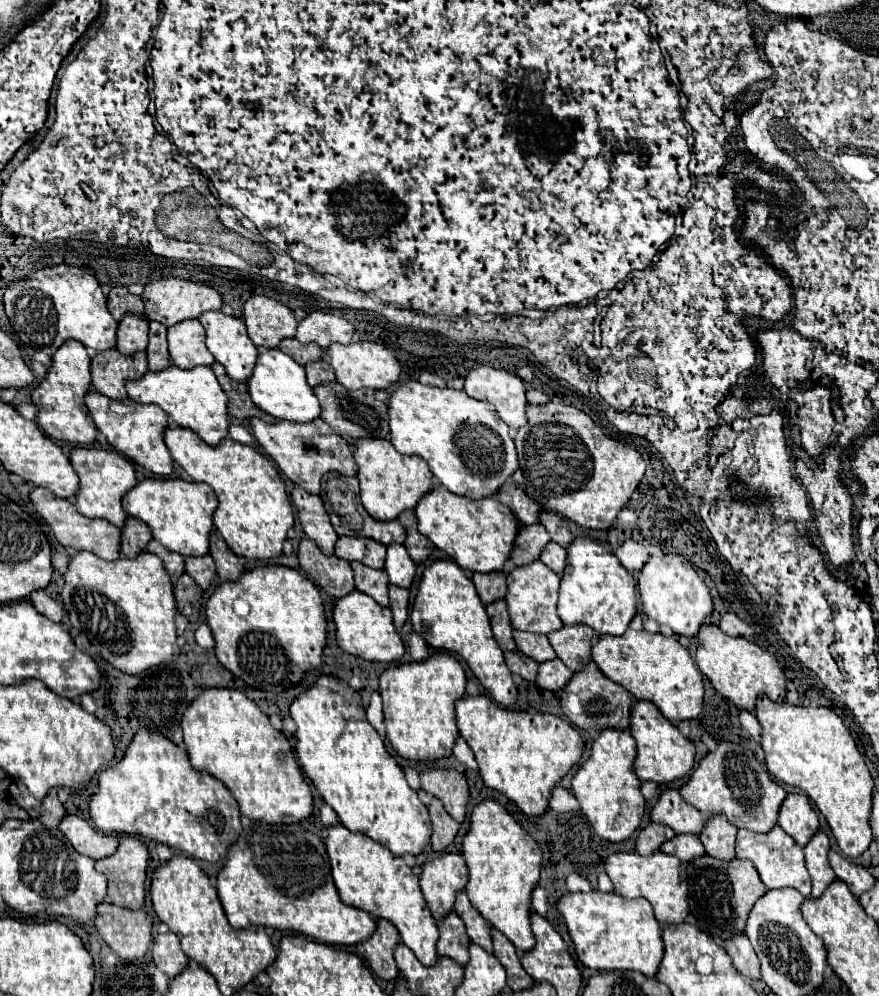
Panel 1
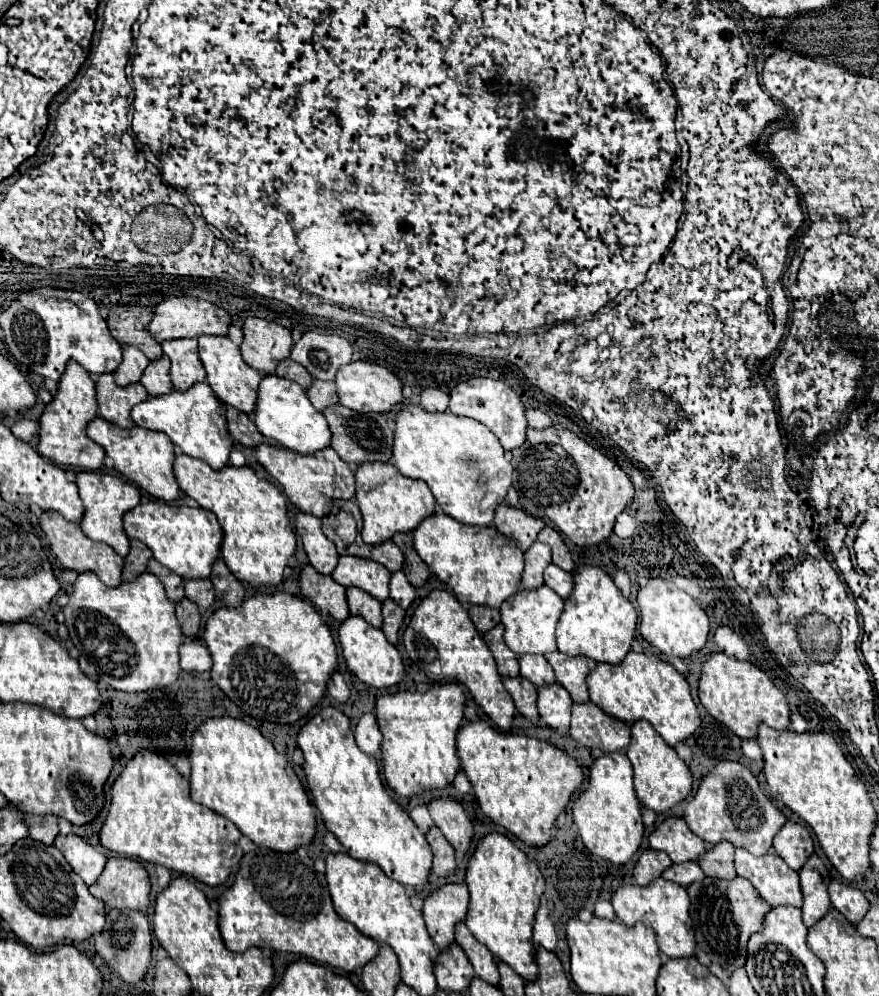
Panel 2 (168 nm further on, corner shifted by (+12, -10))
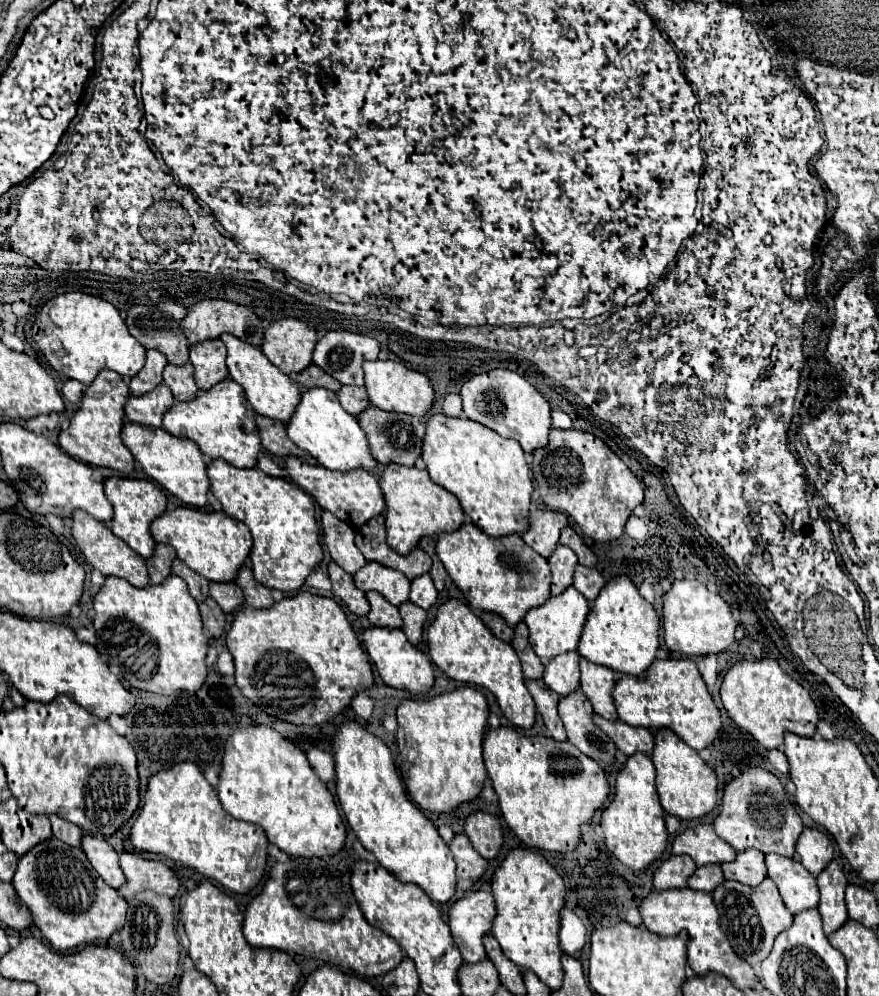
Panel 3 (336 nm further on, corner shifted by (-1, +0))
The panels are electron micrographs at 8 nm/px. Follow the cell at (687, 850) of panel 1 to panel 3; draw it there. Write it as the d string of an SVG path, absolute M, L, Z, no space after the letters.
M704 865L704 867L698 867L696 873L692 873L692 877L688 879L688 887L698 891L712 891L722 881L724 881L724 875L720 865Z

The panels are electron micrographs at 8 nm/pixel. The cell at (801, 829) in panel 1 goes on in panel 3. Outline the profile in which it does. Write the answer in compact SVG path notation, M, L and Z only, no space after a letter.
M804 827L796 841L796 857L816 877L834 857L832 841L822 831Z

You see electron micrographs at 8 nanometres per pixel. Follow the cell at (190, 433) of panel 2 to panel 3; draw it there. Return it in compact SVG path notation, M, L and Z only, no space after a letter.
M224 379L208 391L198 391L190 401L176 401L172 409L164 413L164 429L176 437L192 439L208 459L224 459L234 467L256 467L262 445L254 417L256 413L244 389L236 381Z

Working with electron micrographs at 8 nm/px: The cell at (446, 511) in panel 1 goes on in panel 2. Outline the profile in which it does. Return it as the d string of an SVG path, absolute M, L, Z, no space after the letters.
M437 513L415 529L413 541L419 557L455 593L459 603L499 609L521 587L523 551L511 539L499 535L495 527L463 527L463 523L455 523L455 519Z

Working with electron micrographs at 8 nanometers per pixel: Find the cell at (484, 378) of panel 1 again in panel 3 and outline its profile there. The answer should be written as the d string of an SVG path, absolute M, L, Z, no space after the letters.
M492 369L480 375L472 375L462 385L462 403L464 415L472 421L478 421L502 437L516 439L524 451L532 453L538 447L548 445L550 431L550 405L548 401L532 387L524 377L510 369Z

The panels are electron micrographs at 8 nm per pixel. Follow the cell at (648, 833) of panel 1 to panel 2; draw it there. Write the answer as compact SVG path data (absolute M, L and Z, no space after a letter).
M647 849L647 851L639 857L639 861L637 861L635 869L633 869L633 879L635 879L635 883L641 885L641 887L643 887L643 885L649 885L651 881L659 879L661 873L663 873L665 869L669 869L671 865L673 865L673 861L671 861L667 855L659 853L659 851Z

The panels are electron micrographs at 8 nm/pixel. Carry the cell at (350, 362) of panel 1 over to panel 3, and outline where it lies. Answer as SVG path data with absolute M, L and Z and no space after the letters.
M390 359L366 361L364 363L364 383L366 383L370 403L384 411L424 415L434 401L434 391L432 391L428 377L414 369L408 369L402 361L390 361Z

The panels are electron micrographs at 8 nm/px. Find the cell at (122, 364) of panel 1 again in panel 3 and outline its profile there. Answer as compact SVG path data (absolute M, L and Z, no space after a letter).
M160 383L156 389L152 389L152 393L144 393L144 397L130 395L126 399L124 413L126 413L126 419L132 423L160 427L162 415L172 403L174 403L174 397L170 389L164 383Z

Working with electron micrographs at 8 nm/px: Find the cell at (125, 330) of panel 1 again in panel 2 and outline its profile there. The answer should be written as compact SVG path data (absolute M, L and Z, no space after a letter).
M123 347L123 363L119 365L119 371L115 371L115 383L119 387L139 383L147 365L149 365L149 359L139 349Z

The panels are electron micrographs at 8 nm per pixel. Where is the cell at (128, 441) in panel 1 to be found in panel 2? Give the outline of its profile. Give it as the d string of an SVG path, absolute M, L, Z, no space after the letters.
M101 417L89 423L87 433L95 443L99 443L105 449L107 457L113 459L115 469L125 479L129 479L131 483L137 483L137 487L145 489L149 495L165 503L173 503L181 497L179 483L173 473L175 445L171 443L171 439L167 439L165 435L155 435L155 431L143 431L143 427L137 427L137 425L131 429L121 429L121 427L115 427L113 423L107 423Z

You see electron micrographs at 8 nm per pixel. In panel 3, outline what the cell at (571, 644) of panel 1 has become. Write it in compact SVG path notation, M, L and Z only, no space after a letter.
M580 657L580 689L590 699L594 711L606 719L616 719L616 707L610 697L616 679L618 673L608 671L602 665L592 665Z

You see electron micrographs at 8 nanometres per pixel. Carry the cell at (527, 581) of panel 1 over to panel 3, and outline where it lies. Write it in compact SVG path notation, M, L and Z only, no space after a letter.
M574 587L566 589L564 593L560 593L556 597L550 595L550 599L544 605L540 605L540 609L530 609L524 617L524 623L528 625L530 645L532 645L534 653L542 661L548 661L554 655L560 655L560 653L566 653L566 651L576 651L578 639L580 639L580 633L582 633L582 625L586 621L588 611L590 611L588 599L582 593L578 593Z

